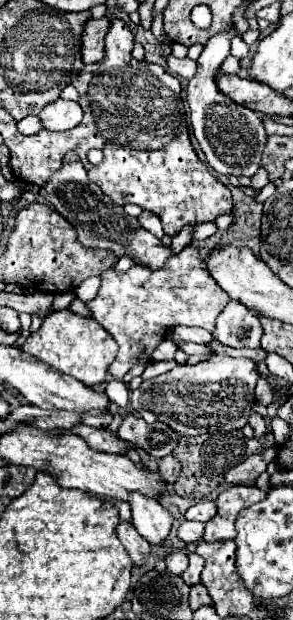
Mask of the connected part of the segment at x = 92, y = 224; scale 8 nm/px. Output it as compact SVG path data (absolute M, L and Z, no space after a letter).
M70 152L62 160L58 172L54 172L48 182L40 188L40 196L46 198L48 204L54 206L58 214L62 214L78 232L78 242L86 248L104 248L112 250L116 256L130 256L136 264L160 268L172 256L170 248L162 246L162 242L150 234L148 230L138 226L138 220L128 216L122 206L116 206L102 190L88 180L86 170L78 158L78 154Z

